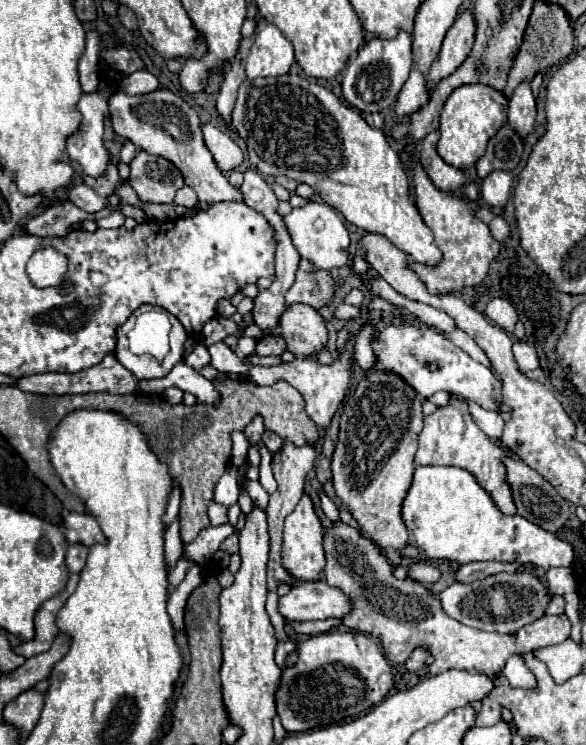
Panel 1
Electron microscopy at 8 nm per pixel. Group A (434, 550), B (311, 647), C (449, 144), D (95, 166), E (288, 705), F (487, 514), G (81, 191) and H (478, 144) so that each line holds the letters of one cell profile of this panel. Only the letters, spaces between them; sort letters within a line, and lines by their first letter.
A F
B E
C H
D
G

